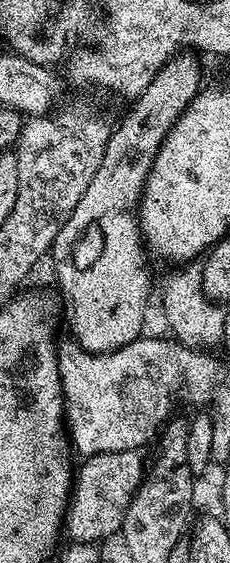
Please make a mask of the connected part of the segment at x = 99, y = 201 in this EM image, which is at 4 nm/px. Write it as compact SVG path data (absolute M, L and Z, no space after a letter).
M195 51L174 53L161 67L161 71L157 71L157 75L153 75L153 83L149 83L149 87L145 87L145 91L141 91L138 97L130 102L131 110L124 115L123 122L112 128L111 138L105 147L105 159L101 159L101 167L97 167L97 175L93 175L93 183L89 183L89 187L85 187L85 195L81 195L77 207L73 207L69 219L63 224L61 231L57 231L57 239L51 244L49 261L55 264L55 281L59 284L60 291L63 292L64 303L67 304L67 325L71 328L69 333L81 346L84 353L113 352L115 349L125 347L131 340L137 340L144 332L143 320L147 317L147 300L151 297L151 269L147 266L149 250L143 239L143 229L139 226L139 200L143 197L143 188L147 182L149 171L153 167L153 159L157 155L161 143L166 139L167 132L175 125L177 118L186 111L191 100L199 94L200 89L204 88L203 65L199 60L201 60L200 54Z

